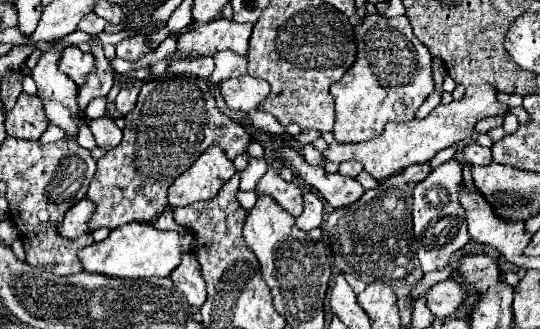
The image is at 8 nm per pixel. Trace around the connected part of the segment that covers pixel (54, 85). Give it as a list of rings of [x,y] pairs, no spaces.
[[[51,42],[51,48],[41,54],[31,76],[37,84],[37,94],[43,102],[49,122],[63,128],[69,138],[77,134],[79,106],[77,106],[77,86],[69,76],[59,70],[59,60],[65,46],[61,42]]]

